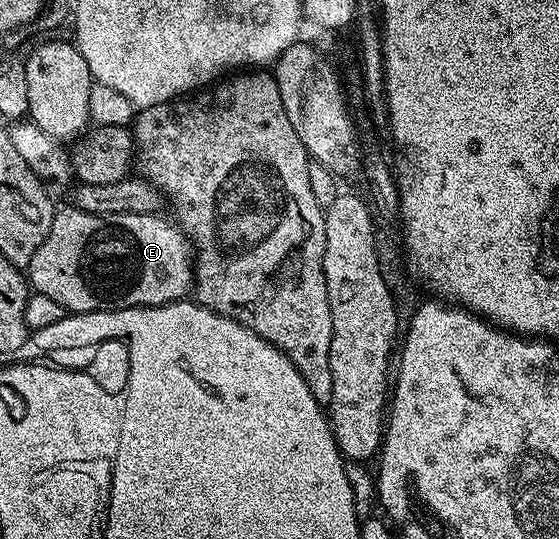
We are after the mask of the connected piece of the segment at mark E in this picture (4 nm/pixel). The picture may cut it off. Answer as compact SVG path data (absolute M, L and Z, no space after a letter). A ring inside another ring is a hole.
M72 207L58 208L47 239L43 239L39 251L31 255L28 284L32 292L47 295L70 313L151 307L188 298L195 289L195 250L180 225L169 221L164 221L157 213L91 215Z

